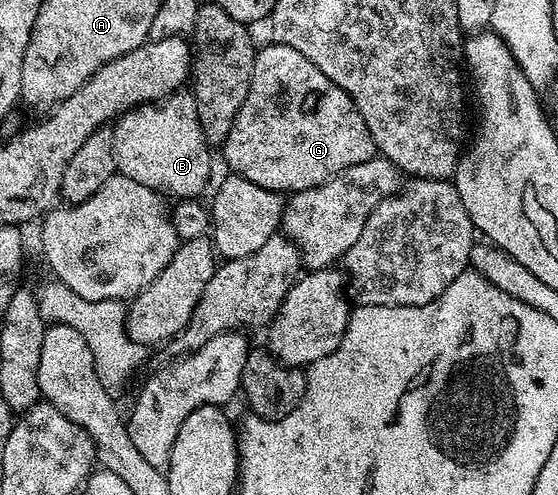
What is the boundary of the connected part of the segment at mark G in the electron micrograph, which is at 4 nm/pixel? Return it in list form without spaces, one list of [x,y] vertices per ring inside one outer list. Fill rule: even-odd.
[[[277,42],[269,43],[263,48],[261,45],[255,51],[248,98],[244,98],[244,106],[240,106],[240,114],[236,114],[236,122],[232,126],[228,138],[220,146],[220,152],[226,159],[227,166],[230,167],[229,171],[235,176],[248,178],[248,182],[256,182],[256,186],[264,186],[283,194],[293,194],[308,190],[310,187],[320,187],[322,183],[328,182],[333,176],[348,170],[349,167],[356,166],[357,163],[368,162],[374,158],[376,149],[372,142],[372,134],[368,134],[368,126],[364,126],[364,118],[360,114],[360,110],[356,110],[350,95],[344,90],[340,90],[340,86],[336,86],[336,82],[332,82],[332,78],[328,78],[328,74],[321,72],[311,60],[304,58],[304,54],[300,54],[300,50],[292,50],[292,46],[284,46]]]

